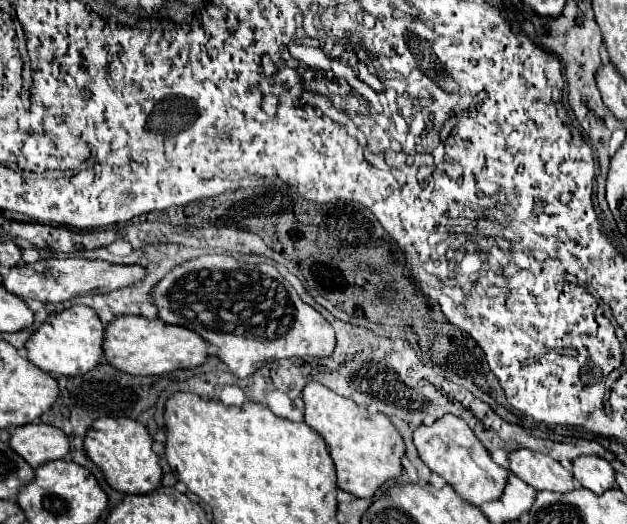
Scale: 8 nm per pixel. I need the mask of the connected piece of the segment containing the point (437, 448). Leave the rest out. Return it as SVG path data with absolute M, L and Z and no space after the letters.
M445 415L433 425L421 425L413 433L413 443L423 459L423 463L437 475L441 475L467 503L481 507L481 503L495 501L503 495L509 471L491 461L491 455L467 423L455 415Z

